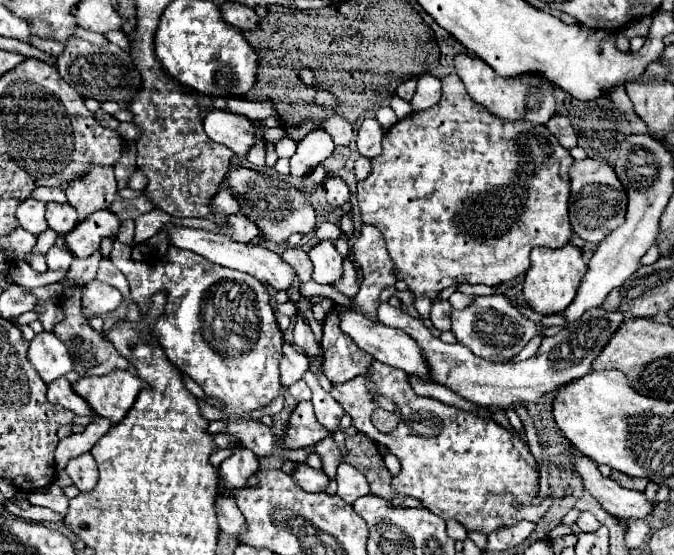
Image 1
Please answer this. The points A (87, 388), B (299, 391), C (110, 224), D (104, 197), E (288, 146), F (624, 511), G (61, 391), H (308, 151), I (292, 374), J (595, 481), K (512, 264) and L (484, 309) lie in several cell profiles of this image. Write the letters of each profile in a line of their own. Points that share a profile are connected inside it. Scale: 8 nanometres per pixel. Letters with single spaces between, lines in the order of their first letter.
A
B
C
D
E
F J
G
H
I
K
L

